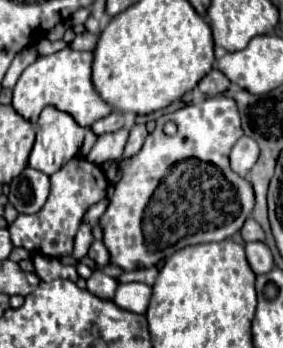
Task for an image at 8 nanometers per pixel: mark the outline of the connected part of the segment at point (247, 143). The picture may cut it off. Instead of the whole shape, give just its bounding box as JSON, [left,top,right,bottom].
[231,136,259,176]

